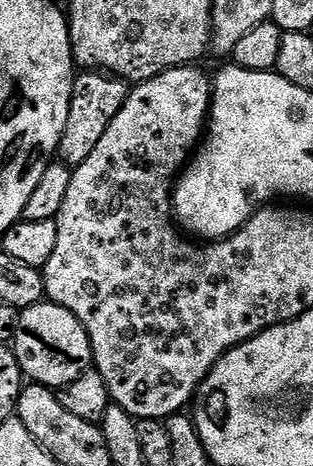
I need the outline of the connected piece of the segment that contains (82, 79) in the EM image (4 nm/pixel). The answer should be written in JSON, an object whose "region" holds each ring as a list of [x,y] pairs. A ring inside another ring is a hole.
{"region":[[[86,70],[75,75],[72,102],[68,106],[68,123],[64,126],[64,134],[60,138],[58,147],[61,163],[71,169],[79,168],[92,155],[92,150],[96,150],[100,138],[104,138],[104,130],[112,126],[112,118],[120,114],[129,93],[127,81],[118,76],[97,70]]]}

